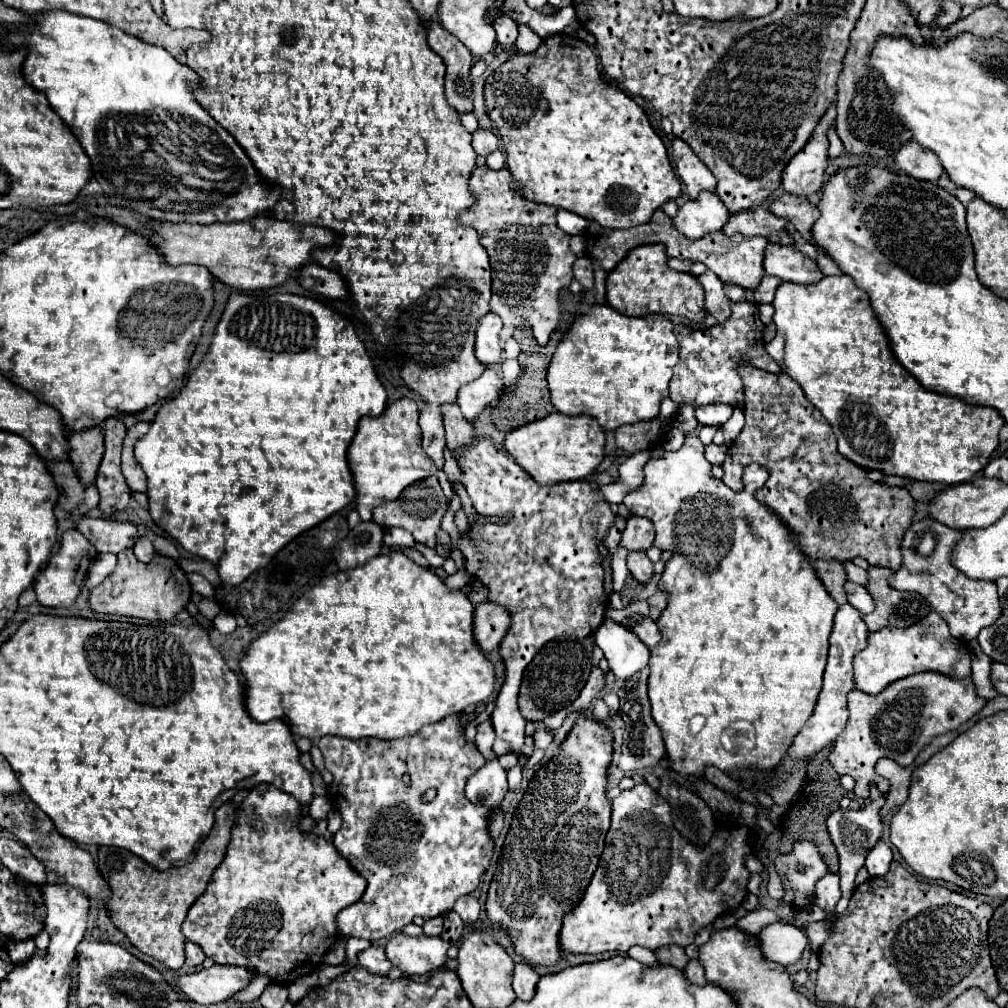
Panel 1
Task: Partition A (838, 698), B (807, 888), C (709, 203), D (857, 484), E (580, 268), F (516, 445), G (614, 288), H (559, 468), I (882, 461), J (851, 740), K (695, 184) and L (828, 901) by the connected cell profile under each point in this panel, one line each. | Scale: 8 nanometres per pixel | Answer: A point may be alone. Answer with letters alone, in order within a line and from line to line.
A
B
C
D
E
F H
G
I
J
K
L

